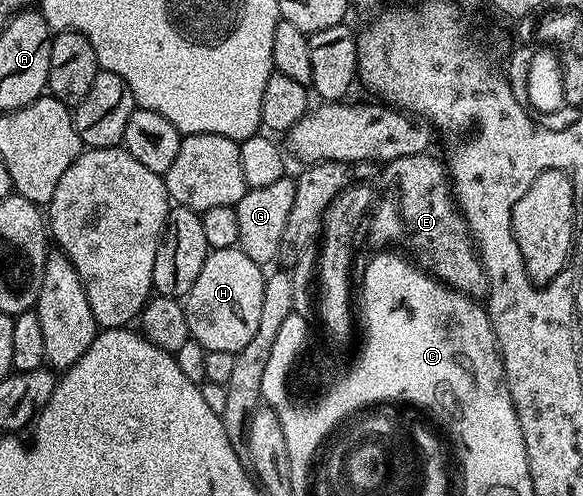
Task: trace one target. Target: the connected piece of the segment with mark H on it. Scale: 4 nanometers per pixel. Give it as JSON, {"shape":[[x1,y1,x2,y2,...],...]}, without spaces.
{"shape":[[239,246,209,250,202,265,202,273,198,273,198,281,194,281,194,285,182,299,188,334,200,342,205,351,241,351,254,337,254,333,258,333,266,278,265,272,260,271,263,271,261,264,250,261,250,257,246,257,246,253]]}

